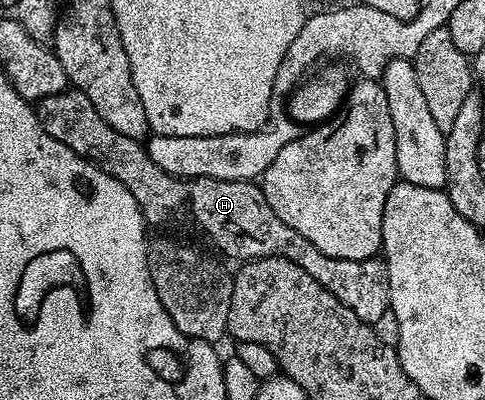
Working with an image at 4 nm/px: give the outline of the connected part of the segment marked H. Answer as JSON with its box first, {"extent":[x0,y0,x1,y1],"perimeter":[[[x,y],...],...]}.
{"extent":[187,178,391,324],"perimeter":[[[199,178],[188,181],[187,188],[189,188],[189,208],[193,211],[198,226],[227,255],[234,256],[237,262],[258,260],[261,256],[287,258],[291,262],[295,262],[295,266],[299,266],[299,270],[307,270],[307,274],[311,274],[311,278],[315,278],[315,282],[319,282],[319,286],[323,286],[323,290],[331,290],[331,294],[335,294],[335,298],[339,298],[339,302],[343,302],[343,306],[347,306],[347,310],[353,311],[360,320],[368,324],[379,322],[381,315],[387,314],[391,310],[389,306],[389,271],[385,268],[384,259],[331,258],[327,254],[323,254],[323,250],[315,250],[315,246],[311,246],[311,242],[307,242],[307,238],[303,238],[303,234],[291,230],[291,226],[287,226],[287,222],[283,222],[283,218],[279,218],[279,214],[275,214],[275,210],[271,210],[271,206],[267,206],[267,198],[256,183],[247,180],[231,182],[219,178]]]}

